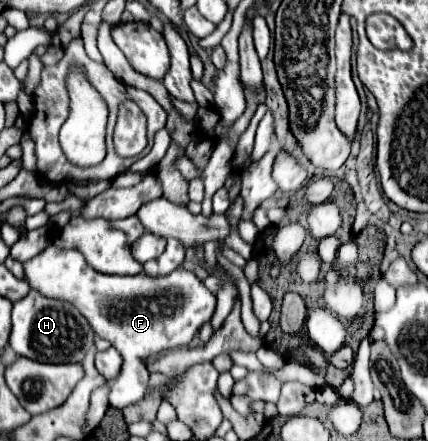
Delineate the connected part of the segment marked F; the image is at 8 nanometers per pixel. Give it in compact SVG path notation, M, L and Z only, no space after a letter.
M50 244L38 256L26 260L26 264L22 266L24 266L24 276L30 288L42 292L42 296L46 298L58 298L62 302L74 304L74 308L78 308L78 312L86 316L92 330L100 338L108 340L124 356L122 372L118 380L110 384L112 408L124 408L144 398L144 388L148 386L148 378L150 378L146 360L158 352L178 348L178 346L188 346L192 338L198 334L200 326L210 322L216 308L216 296L204 286L204 282L192 270L186 270L186 268L176 268L172 274L166 274L166 276L146 276L144 272L136 276L108 276L92 270L78 250L62 250L54 244Z

